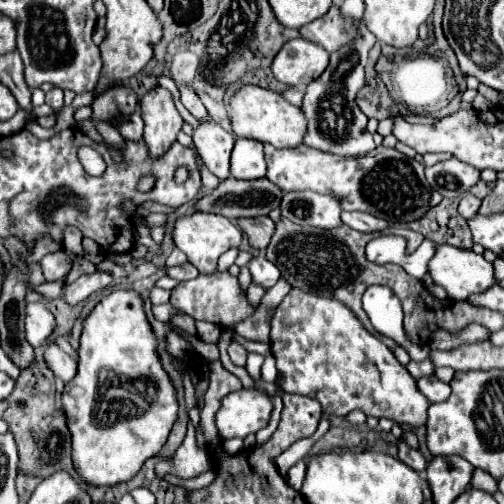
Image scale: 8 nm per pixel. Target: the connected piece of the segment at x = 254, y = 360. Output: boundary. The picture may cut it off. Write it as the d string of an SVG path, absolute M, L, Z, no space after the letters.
M248 352L248 362L246 362L246 370L250 372L250 376L254 380L260 378L260 366L264 362L264 356L262 354L256 354L256 352Z

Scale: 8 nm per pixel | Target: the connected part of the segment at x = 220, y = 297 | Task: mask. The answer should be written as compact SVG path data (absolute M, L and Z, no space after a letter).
M216 272L212 276L200 274L194 280L180 282L172 290L170 304L176 306L176 308L180 308L182 312L186 312L188 316L192 316L194 320L212 322L212 324L218 324L220 328L234 328L238 322L250 318L254 314L254 310L256 310L256 306L252 306L248 302L246 292L242 290L238 278L232 276L232 274L228 274L228 272Z

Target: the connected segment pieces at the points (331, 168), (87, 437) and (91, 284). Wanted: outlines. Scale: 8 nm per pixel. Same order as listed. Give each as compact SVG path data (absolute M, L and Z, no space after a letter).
M264 144L268 162L266 178L284 192L312 190L318 194L332 194L342 202L342 210L368 212L388 222L412 222L442 200L442 196L428 184L422 162L400 154L396 148L378 146L374 152L376 156L366 154L360 158L346 158L310 146L278 150L272 148L272 144Z
M116 288L102 298L92 314L84 320L84 330L78 350L78 374L72 384L66 384L62 404L72 432L72 454L80 476L96 486L112 486L132 480L142 464L156 456L164 446L174 420L178 418L176 388L164 370L158 356L158 340L146 318L144 300L134 290Z
M96 270L92 274L86 274L86 276L80 276L76 282L72 282L68 288L66 288L66 294L64 294L64 300L68 304L78 304L82 300L86 300L90 294L106 288L112 284L112 274L108 270Z

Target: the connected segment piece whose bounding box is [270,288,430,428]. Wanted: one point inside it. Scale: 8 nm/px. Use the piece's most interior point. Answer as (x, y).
(323, 352)

